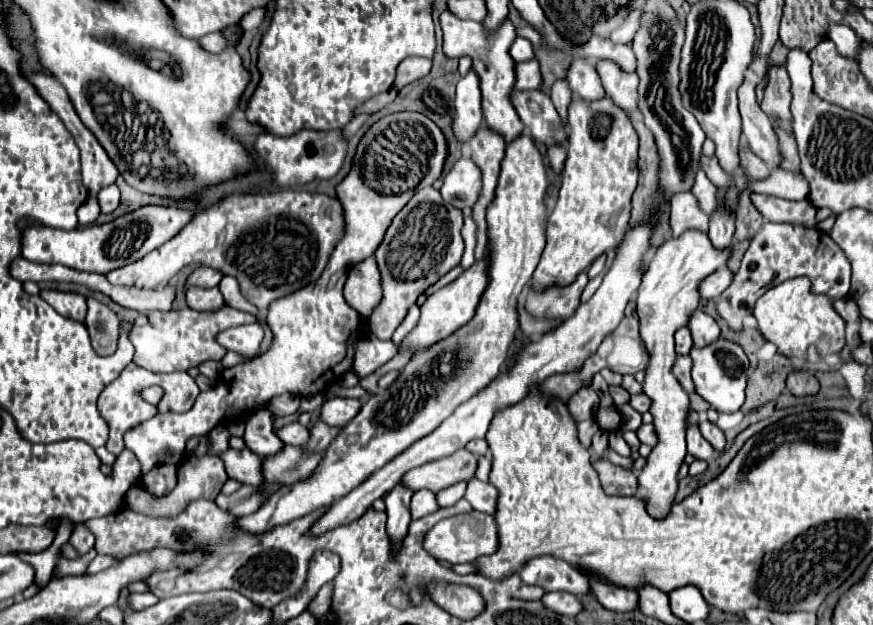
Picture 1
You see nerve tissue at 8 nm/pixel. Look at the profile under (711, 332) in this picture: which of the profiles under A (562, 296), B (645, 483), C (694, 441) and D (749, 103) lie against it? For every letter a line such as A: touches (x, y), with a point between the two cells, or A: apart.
A: apart
B: touches (689, 315)
C: apart
D: apart

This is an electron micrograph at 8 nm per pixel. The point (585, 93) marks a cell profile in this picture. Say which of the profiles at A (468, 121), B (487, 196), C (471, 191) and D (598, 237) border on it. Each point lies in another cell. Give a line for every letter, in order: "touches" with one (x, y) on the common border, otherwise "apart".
A: apart
B: apart
C: apart
D: touches (588, 101)

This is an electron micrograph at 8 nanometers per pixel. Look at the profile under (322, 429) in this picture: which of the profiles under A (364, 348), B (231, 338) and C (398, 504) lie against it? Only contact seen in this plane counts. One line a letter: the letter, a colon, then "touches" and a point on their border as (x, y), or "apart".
A: apart
B: apart
C: apart

